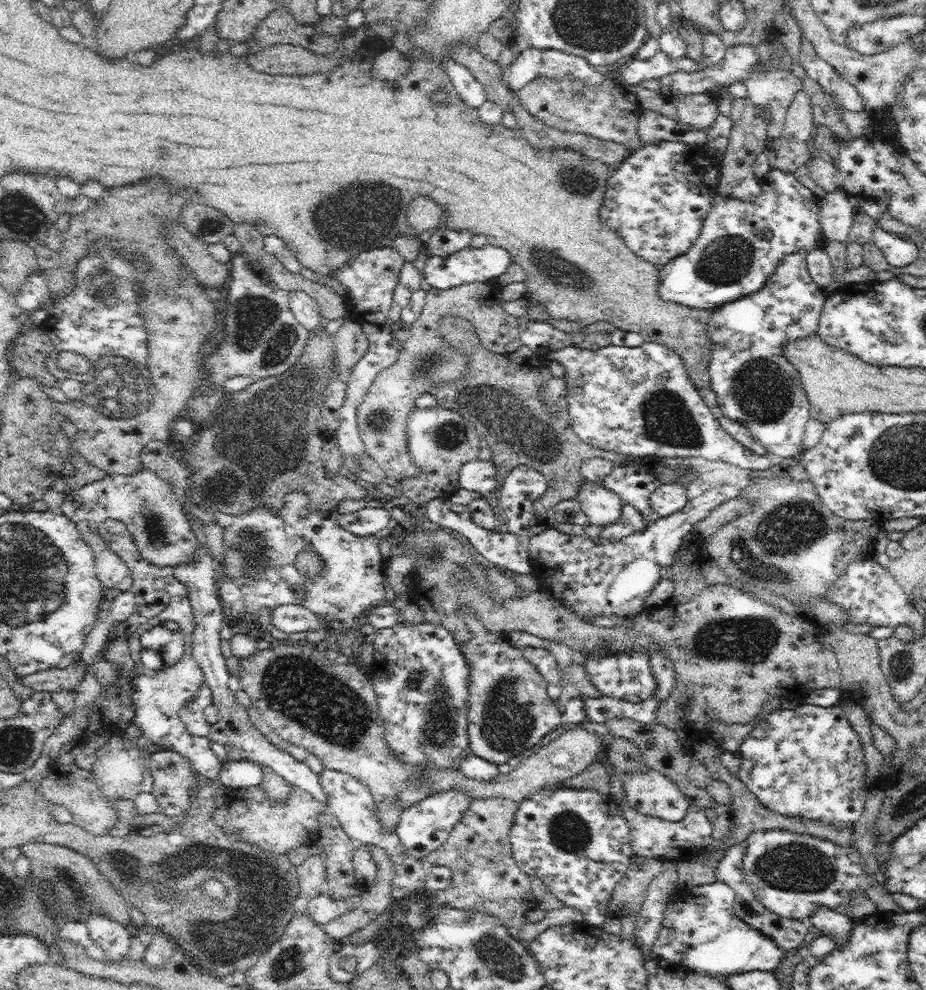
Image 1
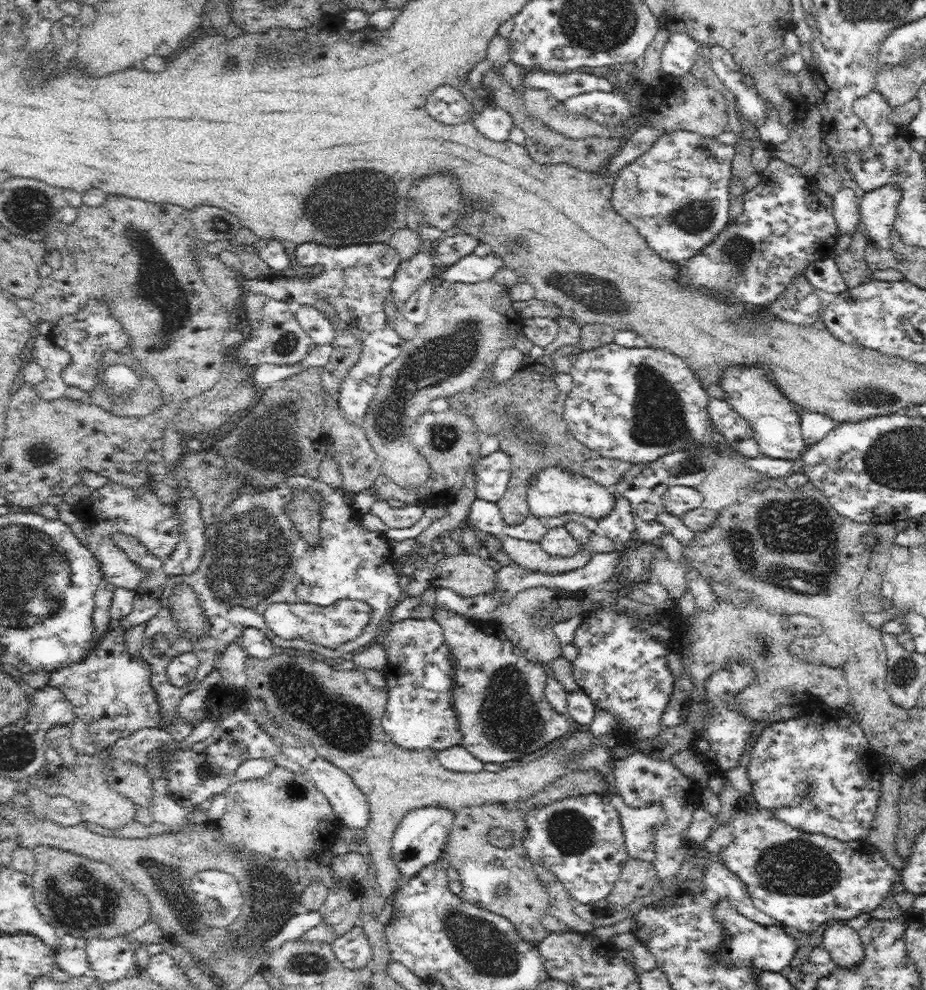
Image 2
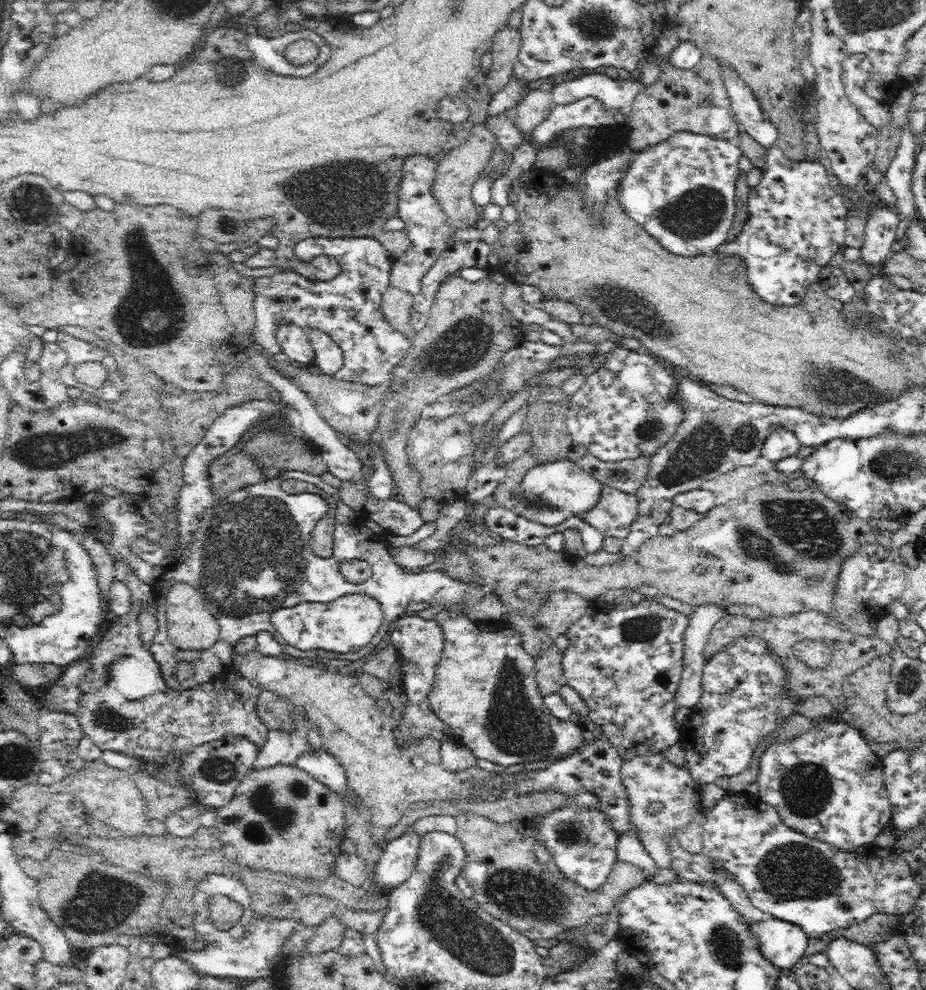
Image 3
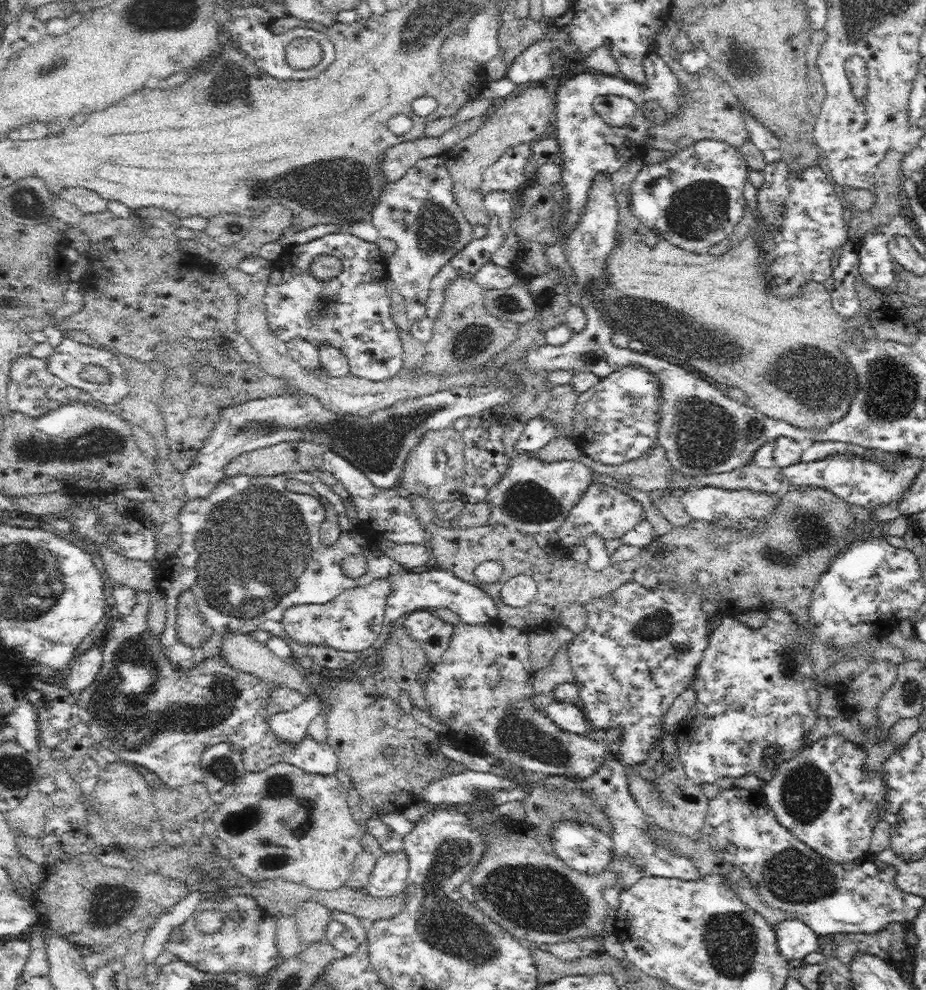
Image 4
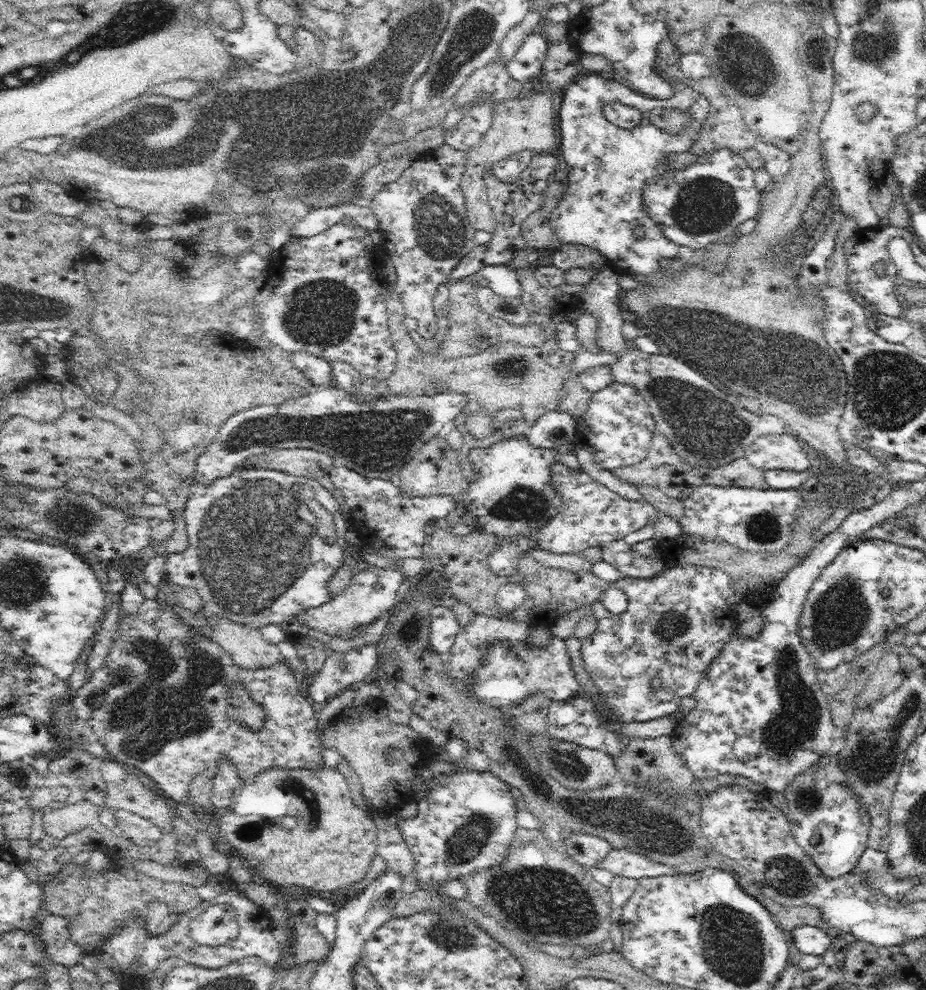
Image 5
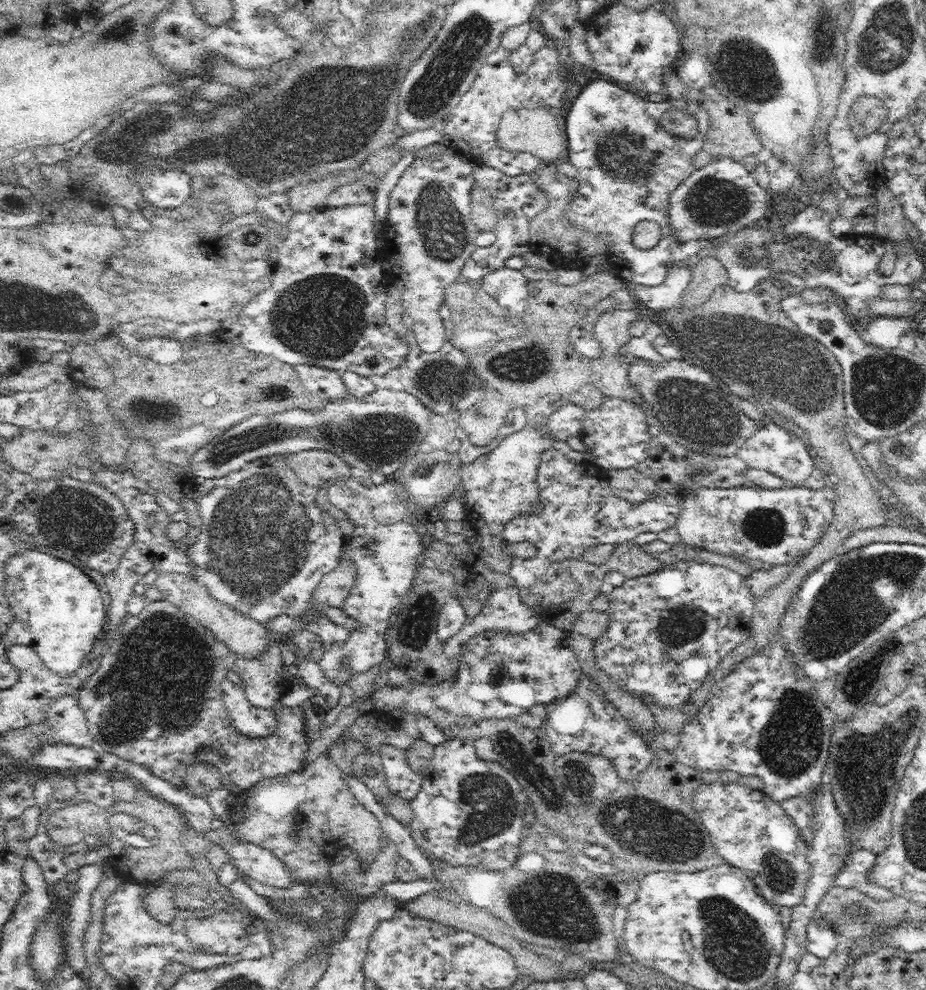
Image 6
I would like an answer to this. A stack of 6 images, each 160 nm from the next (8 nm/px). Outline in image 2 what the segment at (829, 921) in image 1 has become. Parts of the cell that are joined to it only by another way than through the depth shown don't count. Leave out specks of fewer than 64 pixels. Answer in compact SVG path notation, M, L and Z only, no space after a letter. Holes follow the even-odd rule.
M834 922L822 929L822 947L829 953L835 966L852 968L864 960L864 947L859 932L847 922Z

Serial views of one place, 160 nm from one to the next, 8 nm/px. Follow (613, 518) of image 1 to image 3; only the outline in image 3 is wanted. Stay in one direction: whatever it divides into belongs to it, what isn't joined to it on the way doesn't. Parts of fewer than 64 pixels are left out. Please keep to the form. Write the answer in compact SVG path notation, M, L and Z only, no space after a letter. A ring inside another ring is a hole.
M560 460L533 466L523 476L519 490L512 492L510 509L540 525L558 525L574 516L584 516L600 500L603 484L588 474L578 461Z

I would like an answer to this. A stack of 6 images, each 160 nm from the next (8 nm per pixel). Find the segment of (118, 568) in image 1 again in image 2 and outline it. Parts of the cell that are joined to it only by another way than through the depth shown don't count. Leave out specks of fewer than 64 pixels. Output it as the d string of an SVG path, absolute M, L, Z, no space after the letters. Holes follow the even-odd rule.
M108 482L99 489L94 489L86 502L78 506L82 510L78 517L85 523L86 546L93 552L94 556L100 561L100 570L106 581L118 588L135 590L140 580L132 580L136 576L136 570L132 566L120 568L118 564L118 552L120 547L114 544L114 534L120 532L128 536L135 536L148 548L148 551L165 562L172 554L180 538L180 518L175 504L162 504L156 493L152 491L150 482L134 488L126 484Z

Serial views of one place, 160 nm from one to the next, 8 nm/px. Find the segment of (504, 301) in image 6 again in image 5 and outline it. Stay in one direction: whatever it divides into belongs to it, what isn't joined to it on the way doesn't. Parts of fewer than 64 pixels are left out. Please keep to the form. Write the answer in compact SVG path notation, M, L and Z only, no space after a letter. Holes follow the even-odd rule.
M484 265L484 268L472 275L472 280L477 286L488 287L500 296L520 298L521 284L516 274L516 268L507 265Z

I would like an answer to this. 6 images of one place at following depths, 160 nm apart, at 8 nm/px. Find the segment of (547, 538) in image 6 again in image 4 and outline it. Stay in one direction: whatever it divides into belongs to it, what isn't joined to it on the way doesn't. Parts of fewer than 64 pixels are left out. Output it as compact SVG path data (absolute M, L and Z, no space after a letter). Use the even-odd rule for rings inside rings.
M594 481L581 496L563 526L555 532L552 538L553 544L565 545L566 547L578 545L586 536L592 536L592 534L599 534L605 541L612 540L612 538L621 539L645 520L646 516L642 504L630 494L610 487L602 481Z

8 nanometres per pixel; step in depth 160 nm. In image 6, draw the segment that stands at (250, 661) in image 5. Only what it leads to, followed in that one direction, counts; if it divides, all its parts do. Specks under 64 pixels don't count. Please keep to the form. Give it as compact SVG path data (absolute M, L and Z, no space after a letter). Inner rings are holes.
M160 571L157 572L154 586L160 590L162 599L174 603L180 610L195 616L202 626L210 629L215 634L215 637L226 644L239 658L246 660L256 658L256 655L266 650L269 645L270 635L266 625L249 616L244 616L234 607L216 600L208 593L204 585L198 584L192 578L192 574Z

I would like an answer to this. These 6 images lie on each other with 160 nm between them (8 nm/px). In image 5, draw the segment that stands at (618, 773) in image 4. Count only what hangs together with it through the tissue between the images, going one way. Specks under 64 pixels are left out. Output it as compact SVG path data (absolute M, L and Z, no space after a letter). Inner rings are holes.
M625 848L612 849L611 854L596 867L607 870L615 876L636 880L646 877L656 878L664 874L669 876L680 874L680 871L674 867L654 861L650 857L630 853Z

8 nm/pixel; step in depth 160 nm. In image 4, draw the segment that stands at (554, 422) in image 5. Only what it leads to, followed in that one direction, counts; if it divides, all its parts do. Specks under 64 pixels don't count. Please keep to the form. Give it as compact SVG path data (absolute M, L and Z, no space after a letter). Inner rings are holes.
M537 417L530 420L524 426L515 451L518 454L534 454L540 448L546 447L557 438L556 427L552 422Z

